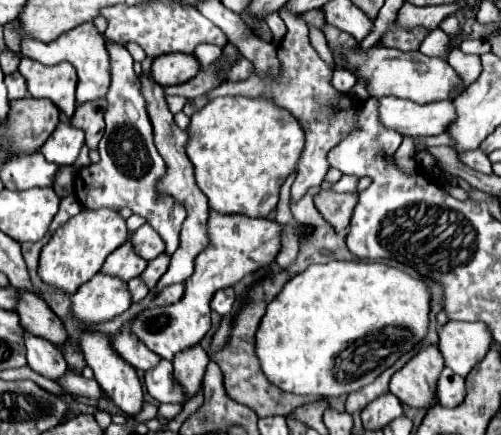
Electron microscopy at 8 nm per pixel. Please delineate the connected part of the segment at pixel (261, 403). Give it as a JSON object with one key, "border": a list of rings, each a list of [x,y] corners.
{"border":[[[274,270],[268,278],[262,278],[262,282],[258,282],[256,286],[252,286],[250,290],[250,300],[242,306],[240,314],[234,318],[232,324],[232,334],[230,334],[230,362],[218,362],[218,366],[224,372],[224,386],[228,396],[232,396],[236,402],[252,408],[256,412],[258,418],[268,418],[268,416],[288,416],[292,414],[294,408],[306,404],[306,402],[314,402],[318,398],[300,398],[296,394],[288,394],[278,390],[276,386],[272,386],[258,364],[258,358],[254,354],[254,334],[256,328],[260,324],[260,318],[266,312],[266,306],[270,300],[274,300],[274,296],[282,290],[282,286],[286,284],[290,276],[284,270]]]}

